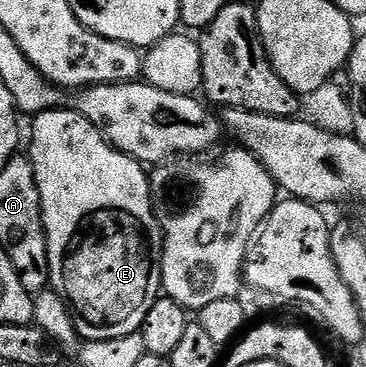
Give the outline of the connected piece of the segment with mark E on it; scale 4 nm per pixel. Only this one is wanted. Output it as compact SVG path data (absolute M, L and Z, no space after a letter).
M72 108L48 110L36 115L32 122L33 139L29 142L27 157L33 166L35 184L39 188L39 196L41 197L41 215L45 225L45 239L49 253L50 287L69 306L78 335L85 342L115 340L119 336L136 334L147 320L147 312L151 312L151 308L163 294L161 289L161 257L163 256L165 237L161 234L157 212L153 209L153 189L149 186L149 174L146 167L130 154L124 154L121 150L115 149L95 128L95 124L91 124L91 120L87 120L78 110Z

